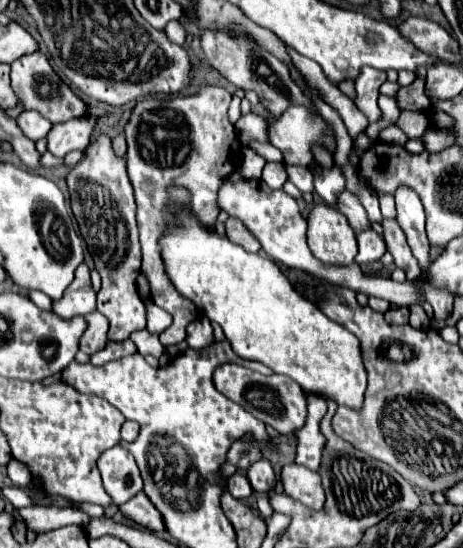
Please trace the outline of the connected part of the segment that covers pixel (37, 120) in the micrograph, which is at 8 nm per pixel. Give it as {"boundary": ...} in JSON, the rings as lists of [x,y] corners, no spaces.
{"boundary":[[[23,111],[17,117],[17,125],[33,141],[39,141],[51,129],[51,121],[47,121],[39,111]]]}

